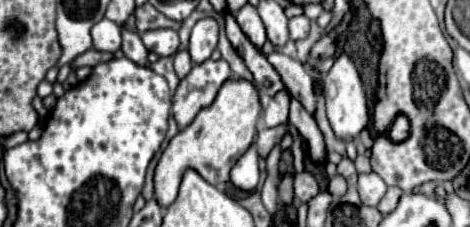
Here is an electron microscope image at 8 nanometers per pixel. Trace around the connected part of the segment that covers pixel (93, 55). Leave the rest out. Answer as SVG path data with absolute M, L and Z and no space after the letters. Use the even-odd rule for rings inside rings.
M88 49L84 55L78 55L78 57L72 61L72 67L74 67L74 69L78 69L78 67L82 67L82 65L90 65L90 67L94 67L94 65L98 65L98 63L106 63L106 61L110 61L112 57L114 57L114 53Z

